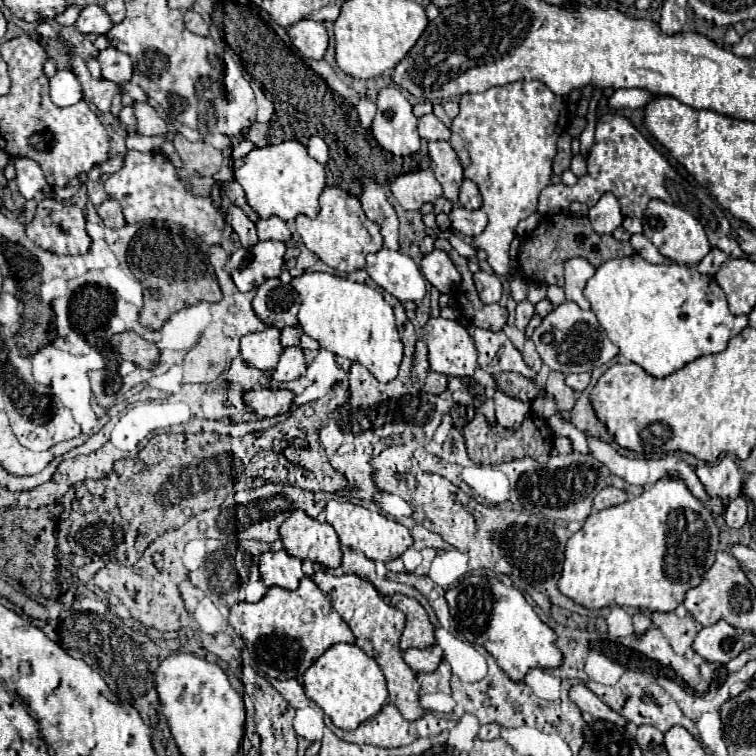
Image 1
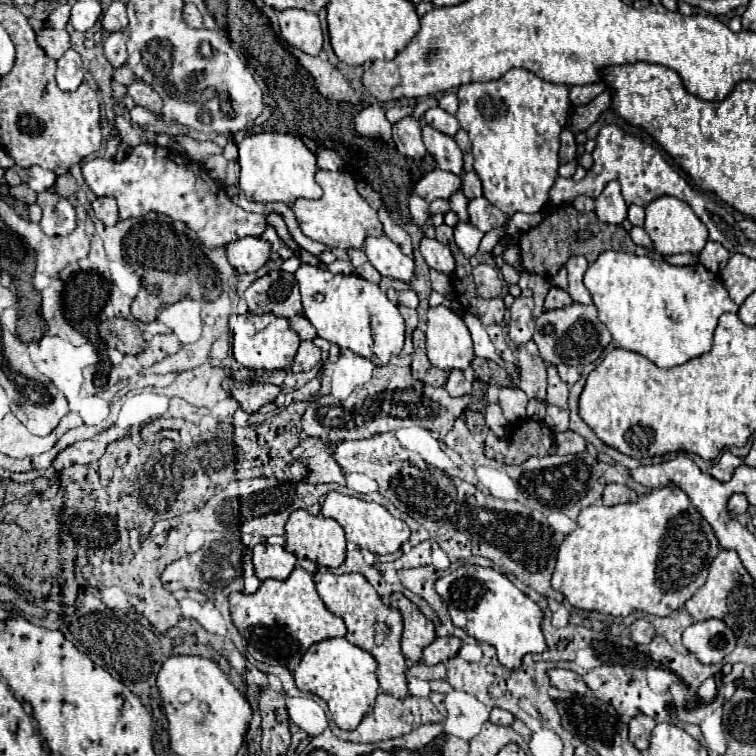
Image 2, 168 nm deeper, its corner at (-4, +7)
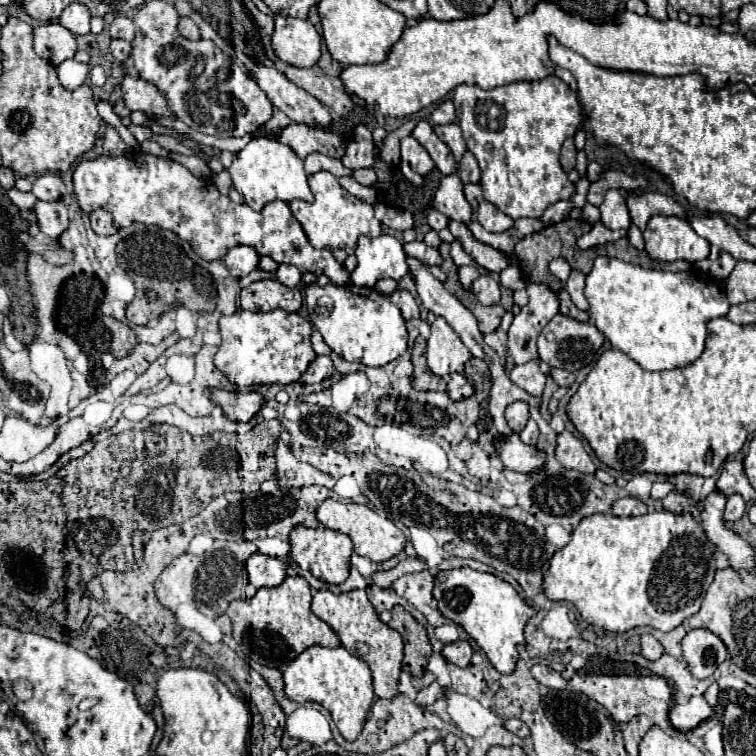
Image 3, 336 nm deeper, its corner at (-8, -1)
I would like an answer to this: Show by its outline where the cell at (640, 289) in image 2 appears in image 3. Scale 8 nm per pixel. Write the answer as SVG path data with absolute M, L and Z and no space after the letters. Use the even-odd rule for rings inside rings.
M609 257L595 259L593 269L587 275L585 297L589 301L589 313L593 315L597 329L609 339L613 349L627 353L647 371L665 371L691 365L695 359L701 357L705 349L707 323L715 317L725 317L729 313L729 303L723 287L715 279L695 269L683 273L655 271Z

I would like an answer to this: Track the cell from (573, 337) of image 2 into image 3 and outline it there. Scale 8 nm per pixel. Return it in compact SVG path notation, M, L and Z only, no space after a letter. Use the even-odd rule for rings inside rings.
M557 313L541 331L539 339L537 339L537 347L539 347L539 359L545 361L549 367L559 367L559 369L567 369L571 373L577 373L581 367L591 365L597 359L597 351L601 349L601 345L605 343L605 335L593 325L593 323L581 323L575 321L571 317L565 317L561 313Z

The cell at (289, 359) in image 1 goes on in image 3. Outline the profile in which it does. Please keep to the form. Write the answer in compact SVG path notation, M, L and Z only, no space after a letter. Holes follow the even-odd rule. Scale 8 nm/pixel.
M321 355L321 357L317 357L315 361L309 363L307 371L301 375L301 381L303 383L319 383L319 381L331 377L333 373L335 373L335 367L333 367L331 357Z

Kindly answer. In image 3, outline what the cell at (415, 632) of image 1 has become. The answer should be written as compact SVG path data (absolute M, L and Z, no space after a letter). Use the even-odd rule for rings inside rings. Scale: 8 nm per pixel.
M395 607L391 613L393 613L393 617L391 617L389 625L399 629L403 635L407 635L403 671L409 671L413 677L421 677L425 673L427 661L429 661L429 657L433 653L431 643L429 643L429 635L427 635L425 627L419 625L411 617L411 613L405 611L403 607Z

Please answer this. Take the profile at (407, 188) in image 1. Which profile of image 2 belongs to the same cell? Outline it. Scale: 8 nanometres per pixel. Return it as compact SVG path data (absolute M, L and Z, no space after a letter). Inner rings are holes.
M433 169L415 185L413 191L431 203L433 199L449 199L459 189L461 189L461 177L443 169Z

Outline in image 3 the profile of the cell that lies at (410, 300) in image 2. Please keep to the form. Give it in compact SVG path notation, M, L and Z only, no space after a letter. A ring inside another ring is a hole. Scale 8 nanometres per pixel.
M395 289L391 295L389 295L391 303L395 303L399 309L401 309L401 315L403 319L413 319L420 317L420 308L417 299L409 293L409 291L403 291L403 289Z

